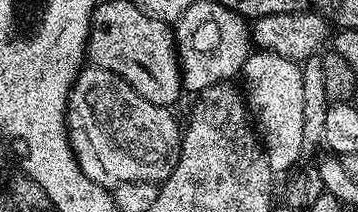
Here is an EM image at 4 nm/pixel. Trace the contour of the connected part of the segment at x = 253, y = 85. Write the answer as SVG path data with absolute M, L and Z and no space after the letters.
M250 53L241 73L245 99L254 118L262 150L275 174L288 173L302 157L303 142L303 80L301 66L277 53Z

